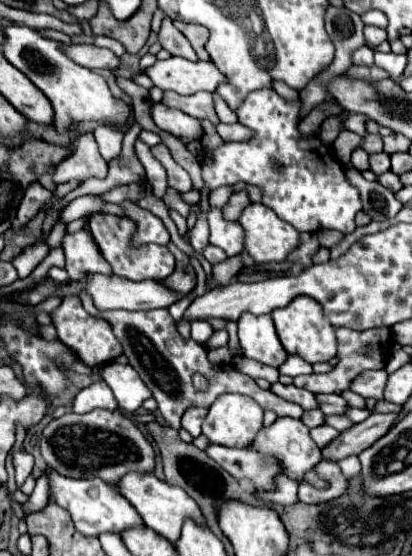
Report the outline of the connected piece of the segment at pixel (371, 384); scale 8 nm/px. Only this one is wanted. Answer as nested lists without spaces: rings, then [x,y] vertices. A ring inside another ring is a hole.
[[[369,370],[369,372],[359,374],[355,378],[355,382],[351,382],[349,390],[363,396],[363,398],[381,400],[383,390],[385,390],[385,382],[387,382],[387,372],[385,370]]]

